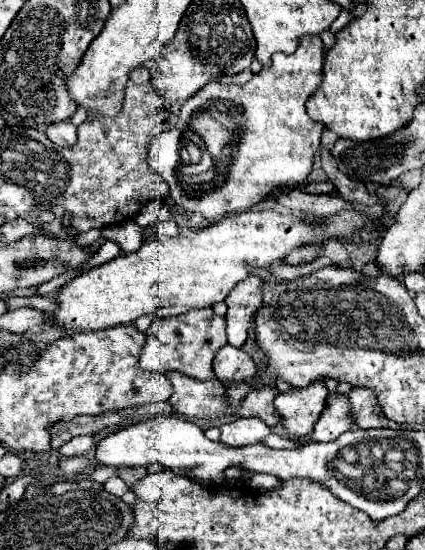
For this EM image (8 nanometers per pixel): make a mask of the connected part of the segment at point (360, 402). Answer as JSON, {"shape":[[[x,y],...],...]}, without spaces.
{"shape":[[[352,388],[346,394],[350,406],[352,406],[352,418],[354,426],[358,428],[400,428],[396,422],[388,420],[382,412],[382,408],[376,402],[374,392],[368,388]]]}

